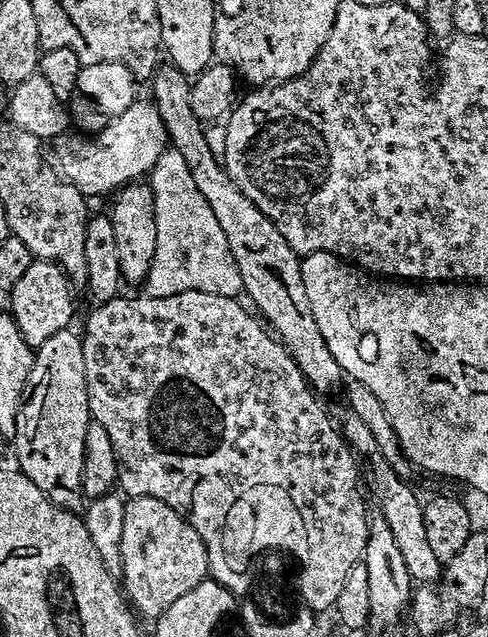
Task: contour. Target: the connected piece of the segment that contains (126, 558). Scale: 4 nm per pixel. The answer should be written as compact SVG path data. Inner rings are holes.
M129 498L123 512L123 536L121 540L121 565L119 574L125 577L123 582L123 594L131 603L132 609L138 615L146 614L149 620L156 620L164 610L183 592L191 592L199 583L206 581L209 574L209 561L207 552L201 538L191 528L189 522L185 522L163 500L154 498Z

